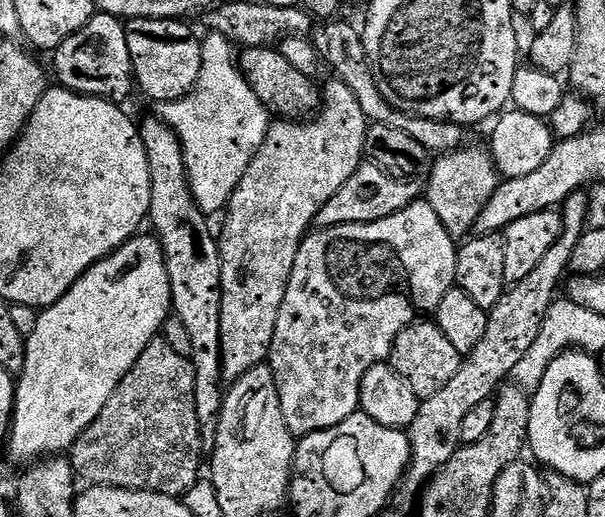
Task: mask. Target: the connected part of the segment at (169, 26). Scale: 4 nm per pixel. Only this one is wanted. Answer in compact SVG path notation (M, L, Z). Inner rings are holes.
M134 18L125 25L126 44L130 44L130 60L135 85L148 98L153 98L156 104L173 102L184 98L194 88L202 68L202 42L184 20L170 18Z

